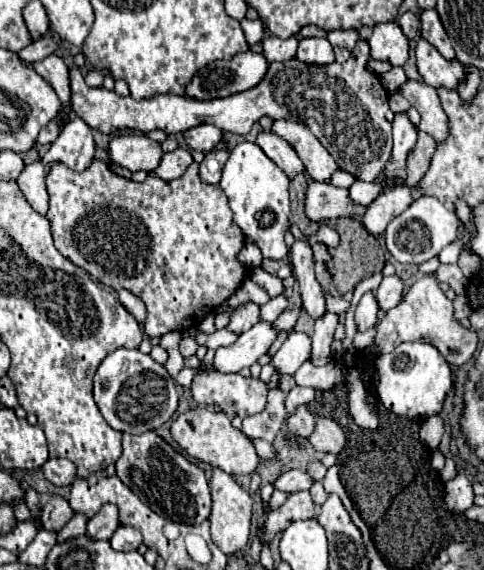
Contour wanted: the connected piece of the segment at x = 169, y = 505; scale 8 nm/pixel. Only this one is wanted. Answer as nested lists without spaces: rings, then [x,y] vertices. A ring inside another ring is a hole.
[[[146,431],[142,435],[124,433],[122,455],[116,461],[116,475],[154,513],[168,517],[174,523],[200,525],[210,517],[212,495],[204,471],[174,451],[154,431]]]

